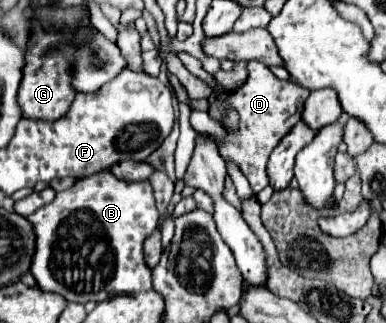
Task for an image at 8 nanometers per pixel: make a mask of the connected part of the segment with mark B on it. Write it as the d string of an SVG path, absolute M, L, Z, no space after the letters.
M103 170L57 192L51 204L35 210L27 220L37 234L31 272L43 290L61 294L69 302L85 304L89 300L101 302L117 294L147 292L153 288L151 270L143 254L143 242L157 228L159 220L149 180L125 182Z

